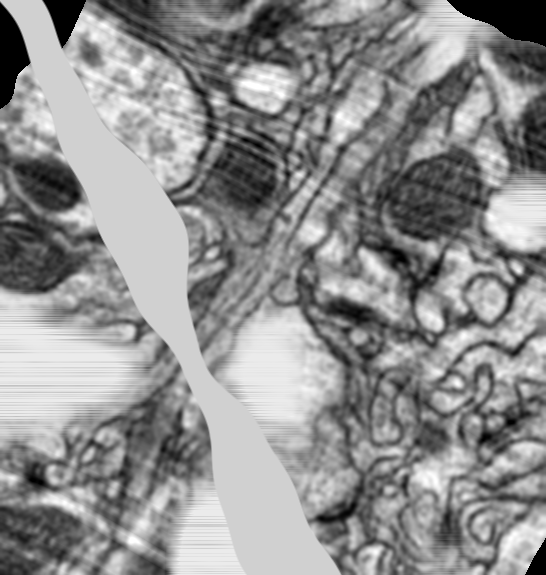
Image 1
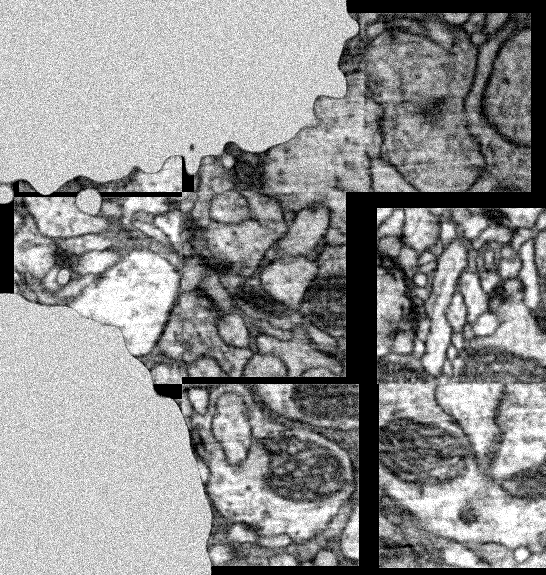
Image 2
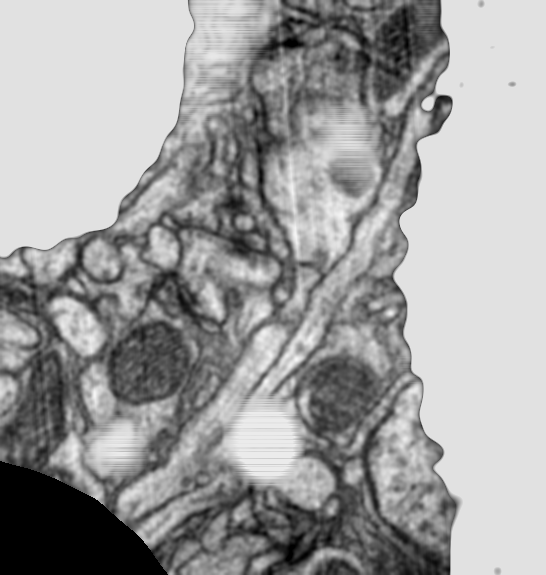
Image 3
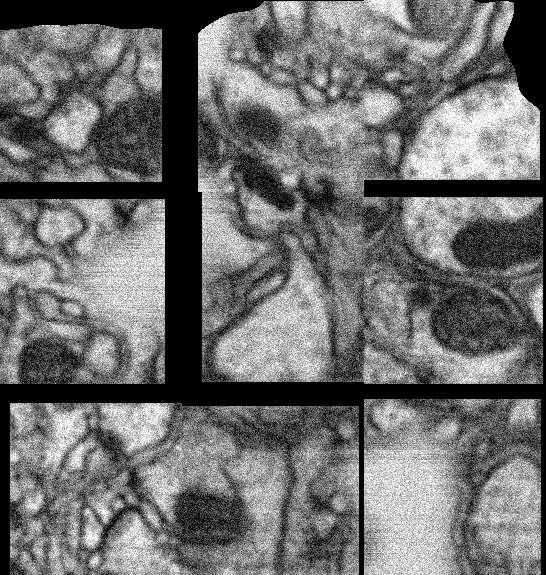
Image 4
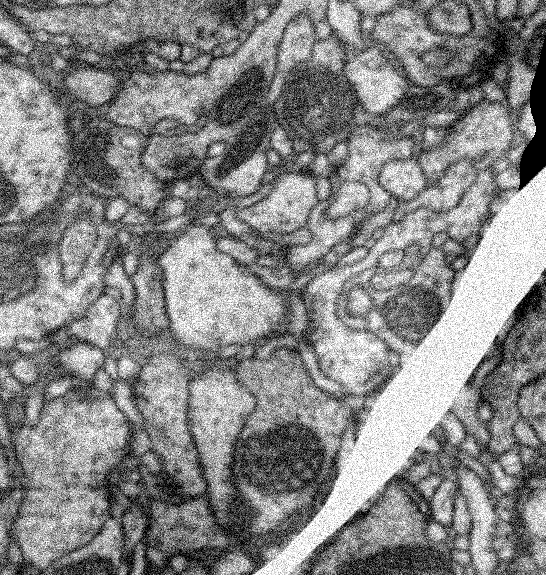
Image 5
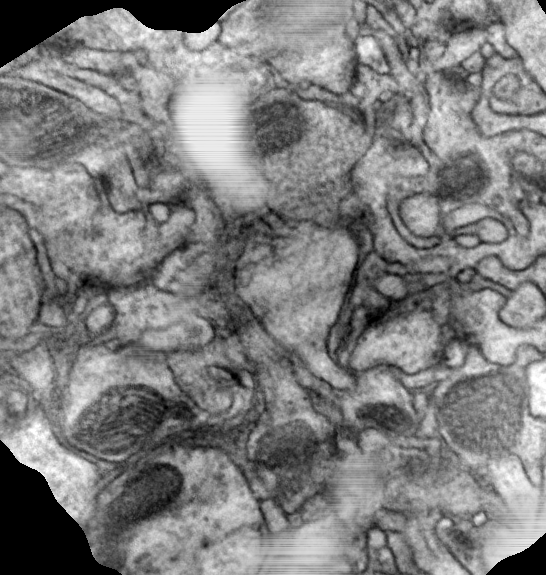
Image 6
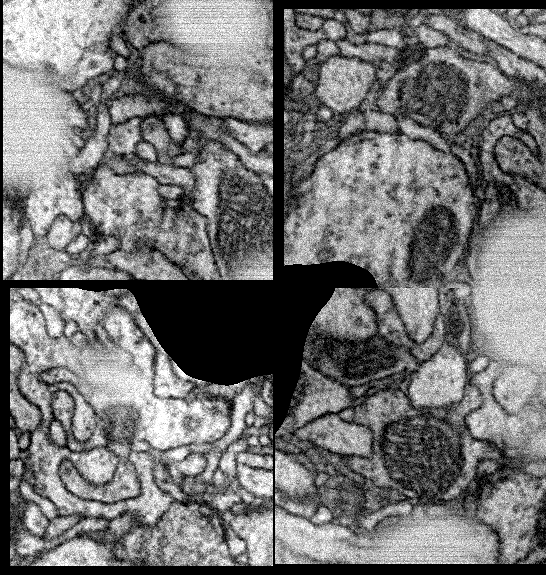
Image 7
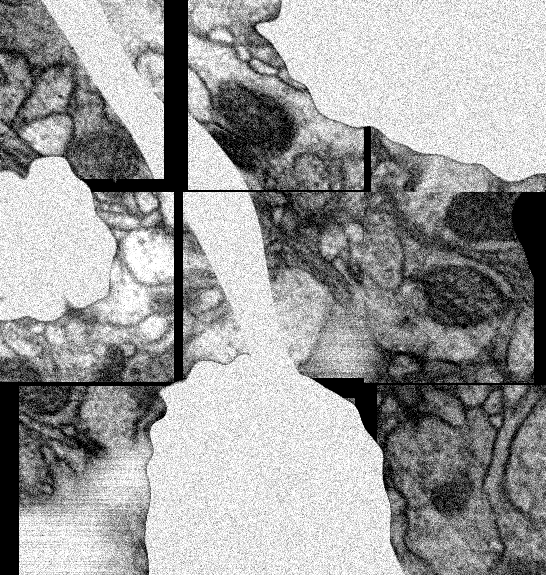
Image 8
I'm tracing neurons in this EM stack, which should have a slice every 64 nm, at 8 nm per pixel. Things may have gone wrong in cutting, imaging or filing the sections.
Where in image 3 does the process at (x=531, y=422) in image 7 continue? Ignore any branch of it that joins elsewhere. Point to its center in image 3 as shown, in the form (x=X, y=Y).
(x=138, y=278)

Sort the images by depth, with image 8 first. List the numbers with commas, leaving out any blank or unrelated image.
8, 2, 5, 4, 6, 7, 1, 3

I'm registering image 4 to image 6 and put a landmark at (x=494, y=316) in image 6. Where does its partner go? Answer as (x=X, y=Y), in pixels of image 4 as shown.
(x=88, y=230)

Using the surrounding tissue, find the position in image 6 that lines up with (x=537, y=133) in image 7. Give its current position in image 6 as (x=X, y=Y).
(x=229, y=364)

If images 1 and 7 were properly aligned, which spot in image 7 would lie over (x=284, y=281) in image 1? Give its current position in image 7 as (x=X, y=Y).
(x=534, y=38)

